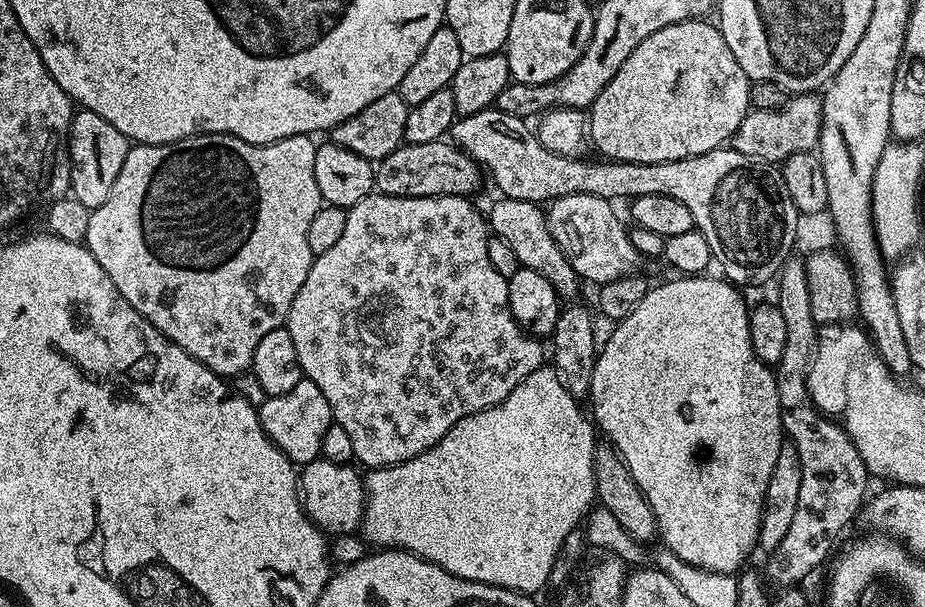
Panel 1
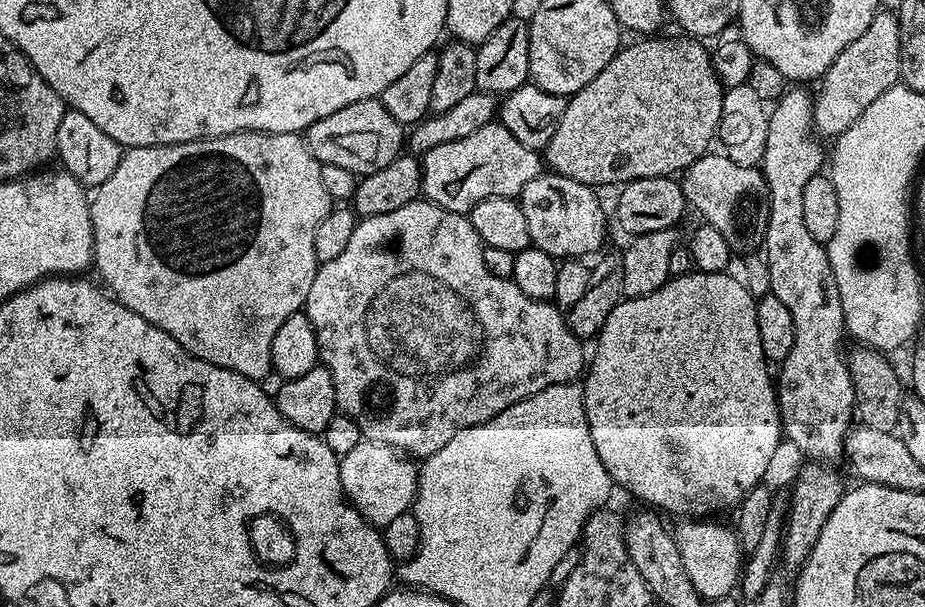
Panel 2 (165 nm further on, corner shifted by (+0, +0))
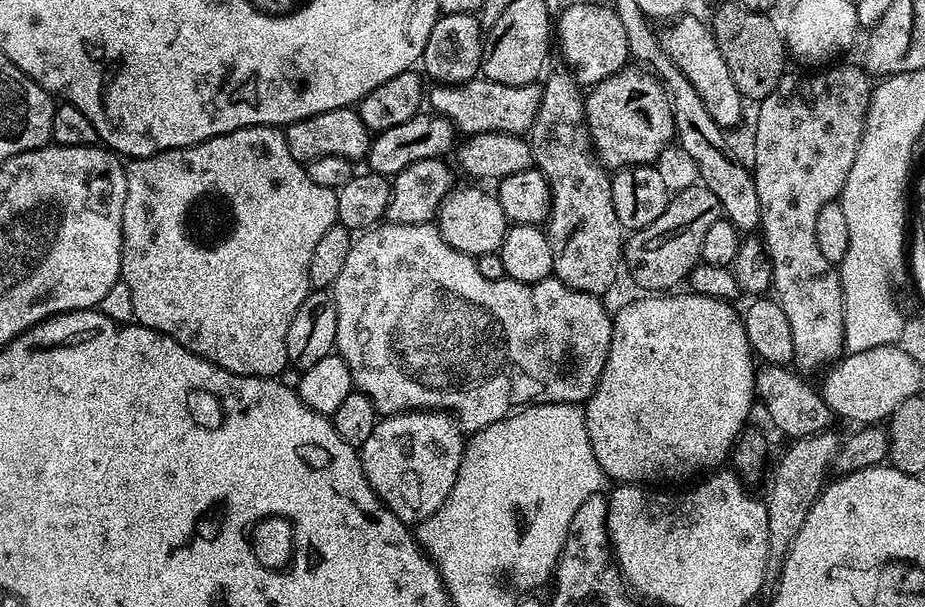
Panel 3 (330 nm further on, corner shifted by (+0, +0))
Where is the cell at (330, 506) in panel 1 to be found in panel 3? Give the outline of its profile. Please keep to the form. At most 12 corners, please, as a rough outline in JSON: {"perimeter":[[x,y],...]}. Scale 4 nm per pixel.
{"perimeter":[[443,410],[377,419],[358,450],[409,526],[446,502],[465,433]]}

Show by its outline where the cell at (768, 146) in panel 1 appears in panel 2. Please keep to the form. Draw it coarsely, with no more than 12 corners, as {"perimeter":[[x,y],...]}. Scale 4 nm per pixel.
{"perimeter":[[877,11],[824,72],[821,137],[841,136],[900,80],[900,21]]}

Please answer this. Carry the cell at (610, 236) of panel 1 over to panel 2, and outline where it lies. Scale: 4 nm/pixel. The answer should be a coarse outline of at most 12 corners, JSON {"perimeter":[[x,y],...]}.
{"perimeter":[[551,170],[522,186],[531,247],[599,253],[604,212],[589,185]]}

